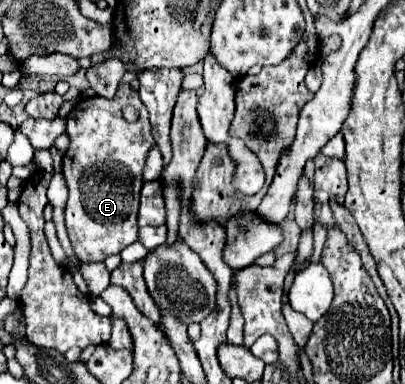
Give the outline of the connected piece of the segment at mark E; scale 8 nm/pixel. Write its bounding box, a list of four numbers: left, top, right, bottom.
[62,84,156,262]

